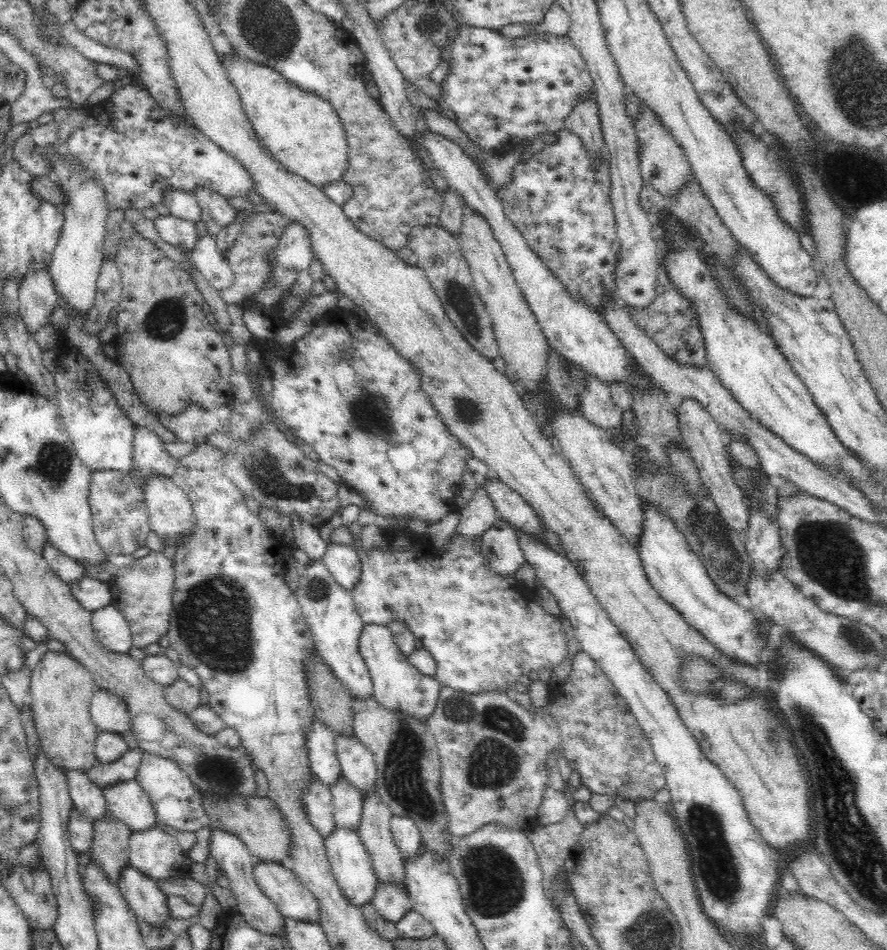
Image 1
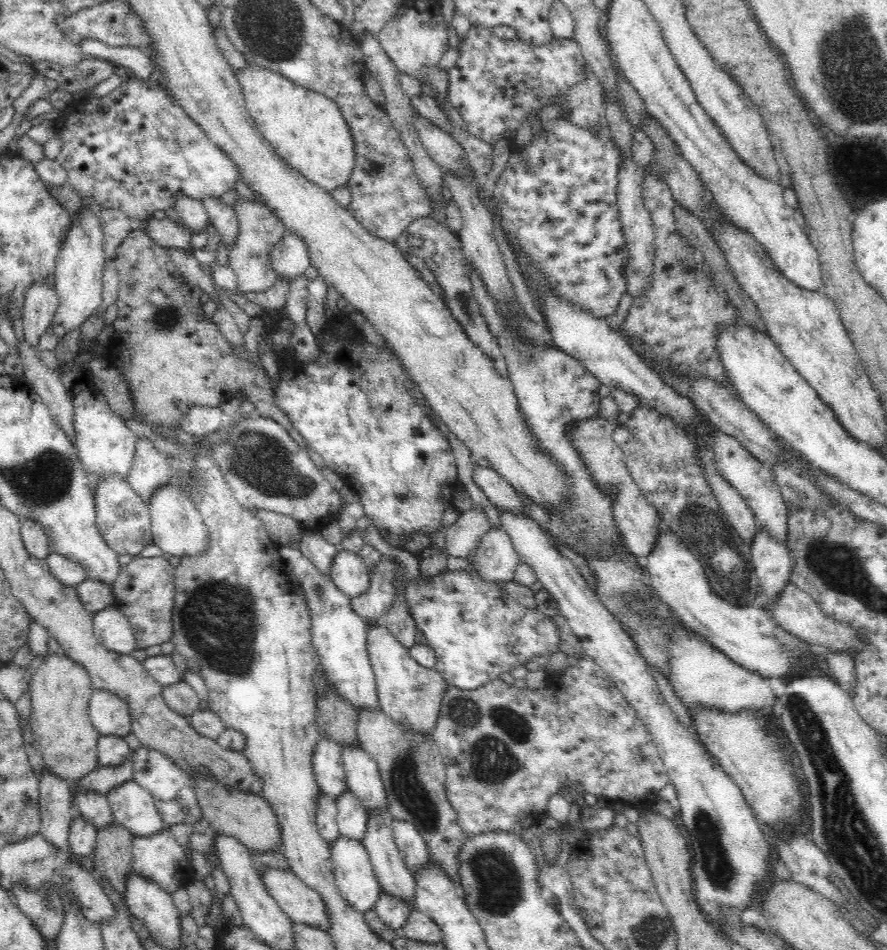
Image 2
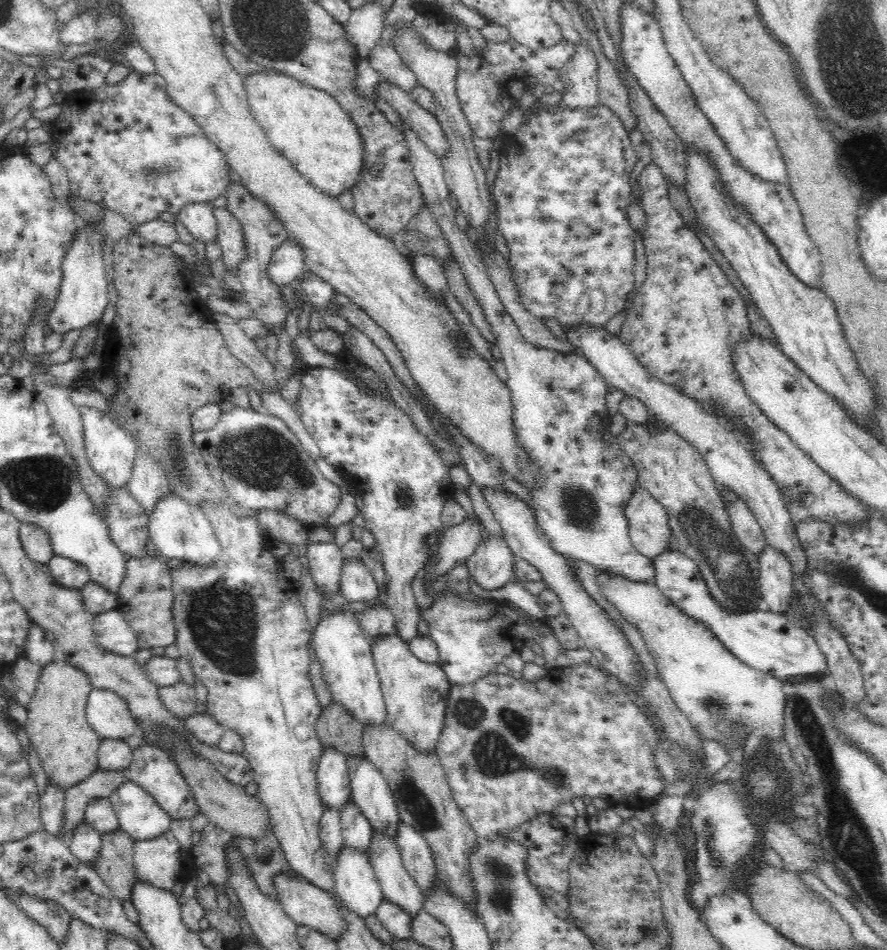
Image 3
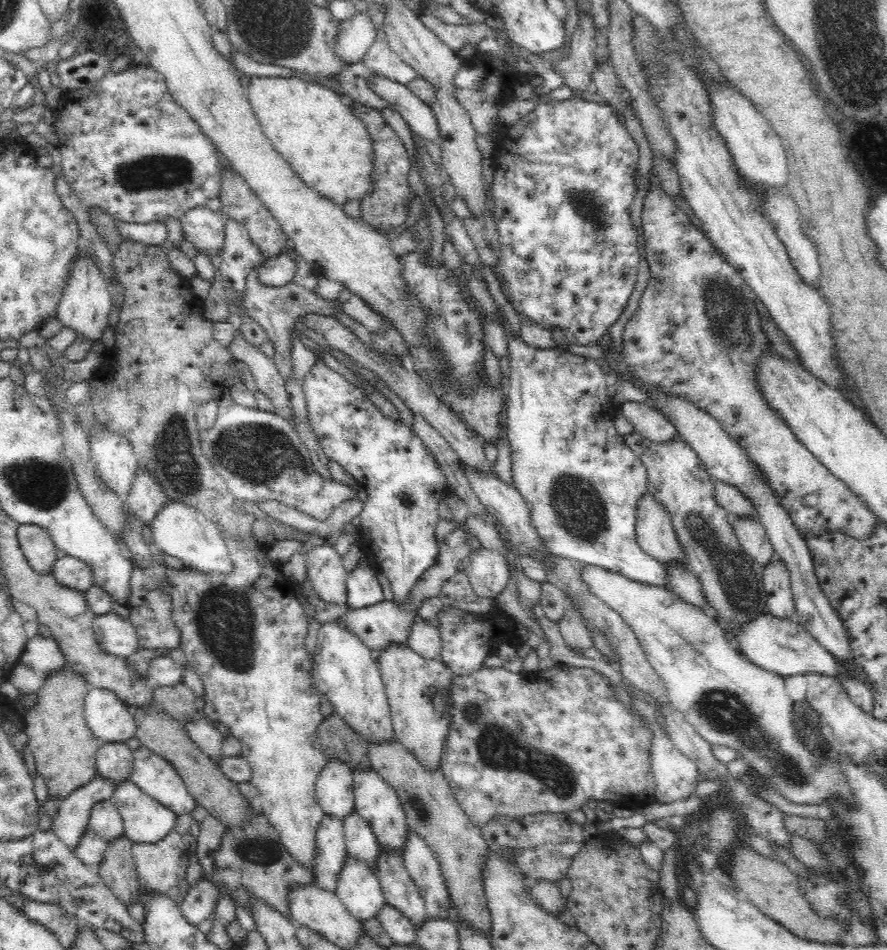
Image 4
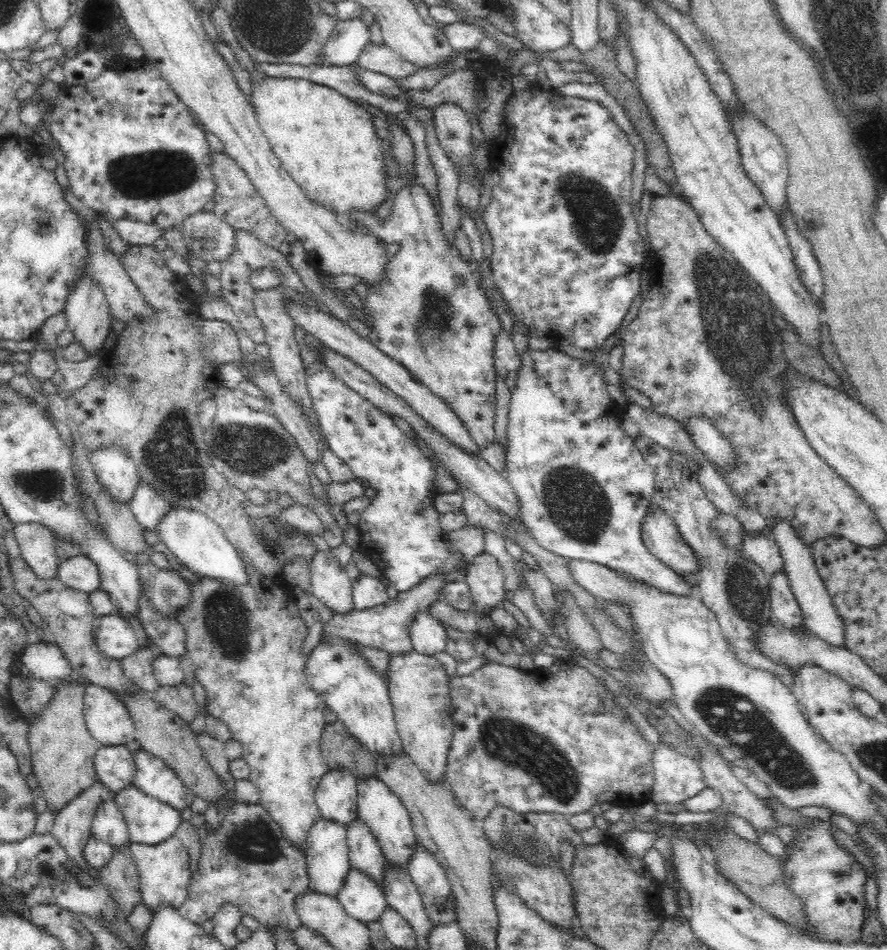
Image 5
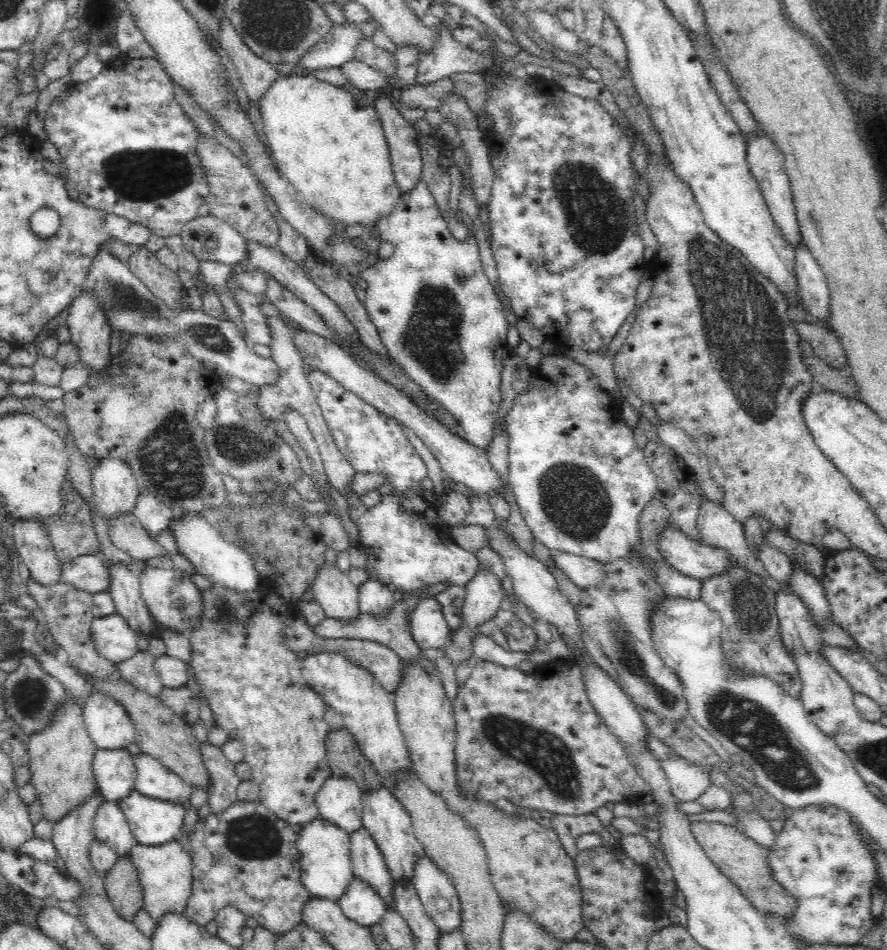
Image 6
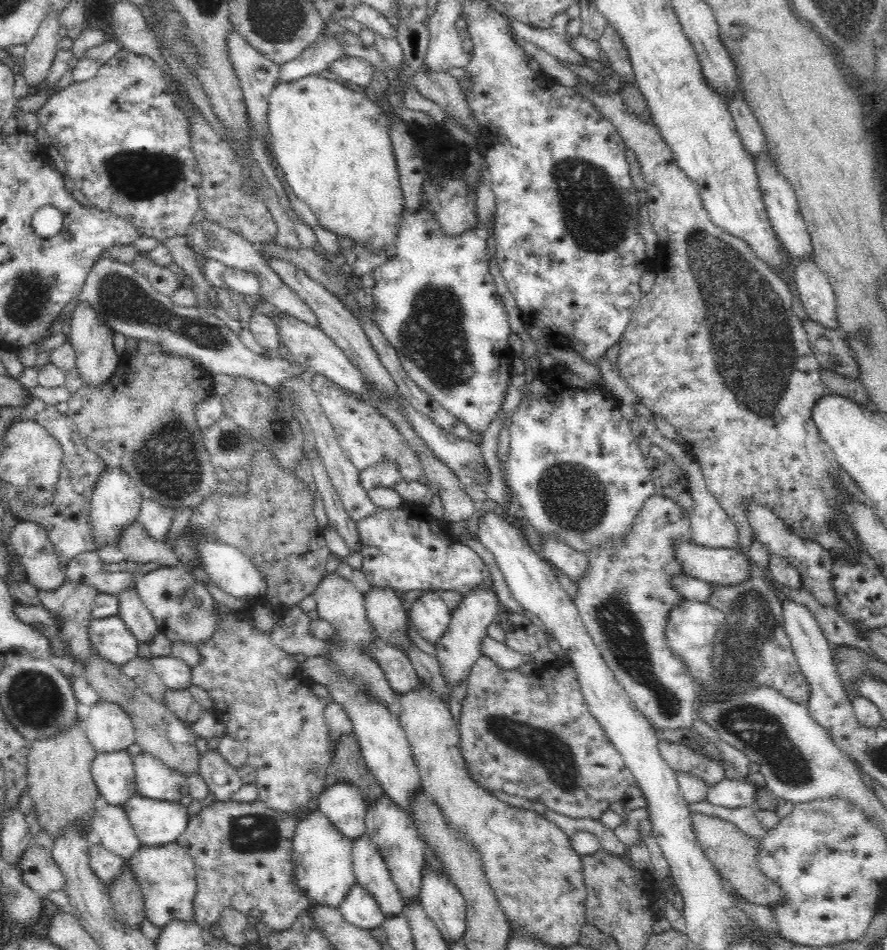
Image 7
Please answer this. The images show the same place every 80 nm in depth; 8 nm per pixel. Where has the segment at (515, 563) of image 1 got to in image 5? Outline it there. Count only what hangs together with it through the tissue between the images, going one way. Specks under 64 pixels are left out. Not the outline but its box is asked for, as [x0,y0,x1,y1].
[465,552,504,612]

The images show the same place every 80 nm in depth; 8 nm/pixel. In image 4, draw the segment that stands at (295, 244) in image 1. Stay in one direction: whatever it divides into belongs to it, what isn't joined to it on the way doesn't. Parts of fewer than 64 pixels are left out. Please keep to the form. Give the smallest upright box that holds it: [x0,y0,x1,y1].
[256,246,298,287]

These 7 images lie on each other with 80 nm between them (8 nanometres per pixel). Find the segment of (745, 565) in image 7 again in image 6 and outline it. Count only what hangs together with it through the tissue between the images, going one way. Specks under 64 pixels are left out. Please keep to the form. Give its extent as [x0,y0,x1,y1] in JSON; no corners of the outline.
[656,520,736,581]

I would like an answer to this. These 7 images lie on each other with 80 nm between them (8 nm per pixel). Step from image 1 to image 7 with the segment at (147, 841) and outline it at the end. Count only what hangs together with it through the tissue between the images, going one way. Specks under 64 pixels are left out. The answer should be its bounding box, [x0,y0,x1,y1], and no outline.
[126,841,196,928]

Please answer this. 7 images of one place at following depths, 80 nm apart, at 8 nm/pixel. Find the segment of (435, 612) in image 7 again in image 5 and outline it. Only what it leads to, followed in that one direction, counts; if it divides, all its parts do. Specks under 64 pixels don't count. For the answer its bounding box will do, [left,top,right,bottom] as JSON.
[409,610,447,656]

